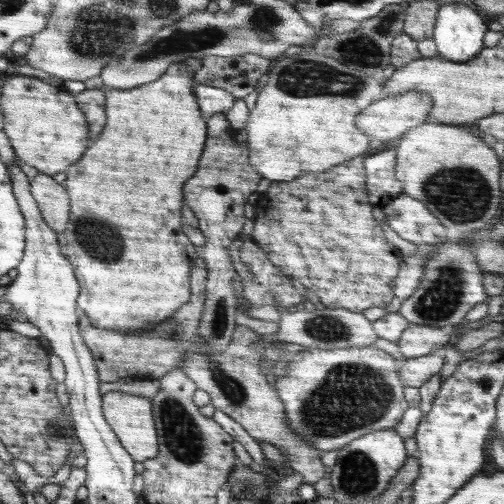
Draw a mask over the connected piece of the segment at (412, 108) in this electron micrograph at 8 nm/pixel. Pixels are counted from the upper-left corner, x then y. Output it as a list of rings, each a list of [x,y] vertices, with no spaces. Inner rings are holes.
[[[404,92],[398,96],[383,96],[377,101],[372,101],[370,106],[360,111],[356,117],[356,128],[371,136],[372,139],[381,140],[383,143],[394,143],[408,129],[426,123],[430,111],[432,111],[432,98],[426,94],[420,94],[420,92]]]

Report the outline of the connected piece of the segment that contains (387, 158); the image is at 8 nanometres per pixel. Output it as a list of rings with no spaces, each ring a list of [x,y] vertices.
[[[377,150],[364,157],[364,168],[367,169],[368,197],[371,204],[383,208],[393,198],[402,194],[402,184],[396,178],[396,151]]]

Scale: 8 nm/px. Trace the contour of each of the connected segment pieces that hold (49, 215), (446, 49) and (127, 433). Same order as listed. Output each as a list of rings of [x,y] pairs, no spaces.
[[[39,172],[31,181],[31,194],[38,202],[46,224],[55,229],[56,233],[63,232],[64,228],[67,228],[70,215],[70,200],[66,188],[56,183],[50,175]]]
[[[460,3],[441,5],[431,36],[438,54],[452,62],[476,59],[484,48],[482,36],[486,32],[486,24],[482,14]]]
[[[109,391],[103,394],[104,418],[108,421],[112,431],[116,433],[122,445],[136,462],[144,462],[158,455],[156,429],[152,418],[152,400],[150,397],[132,395],[122,391]]]

